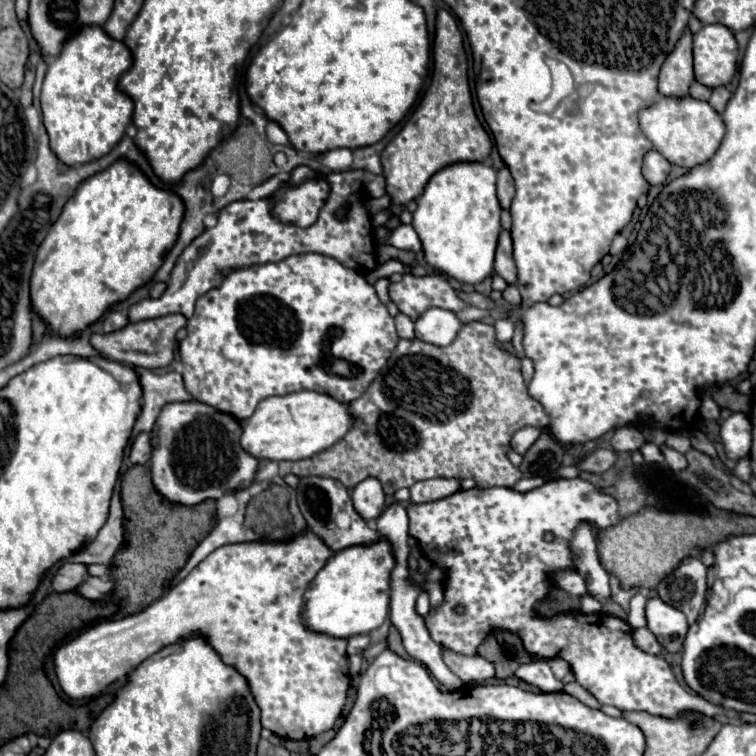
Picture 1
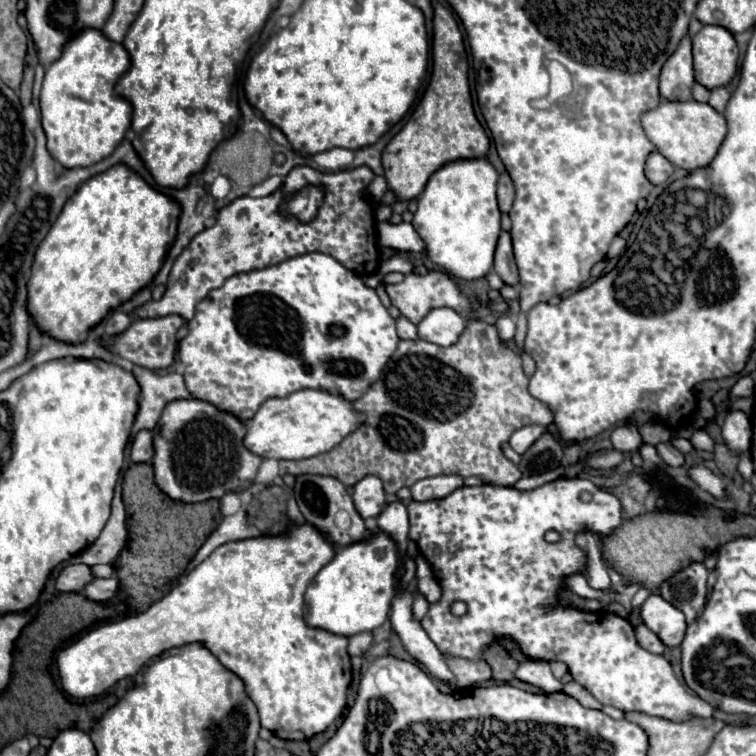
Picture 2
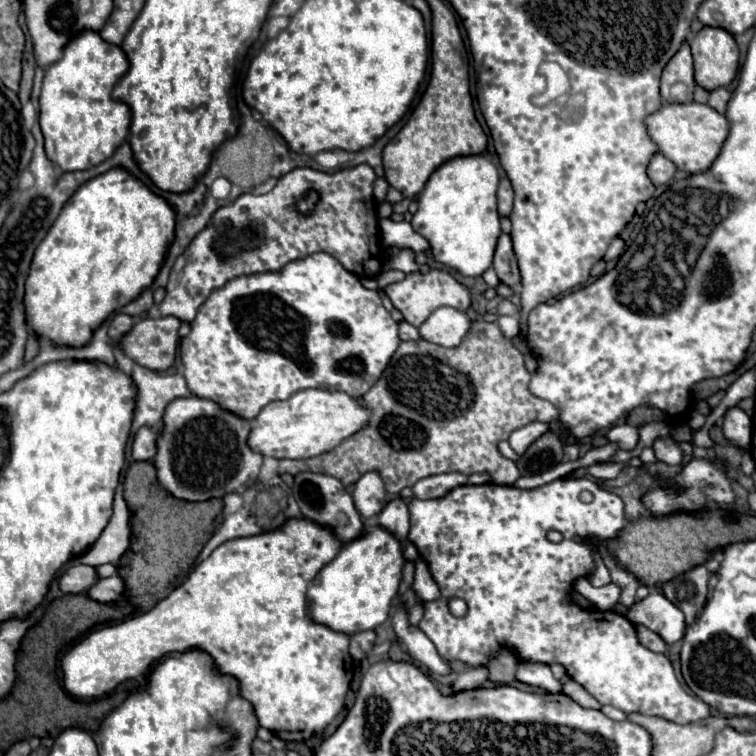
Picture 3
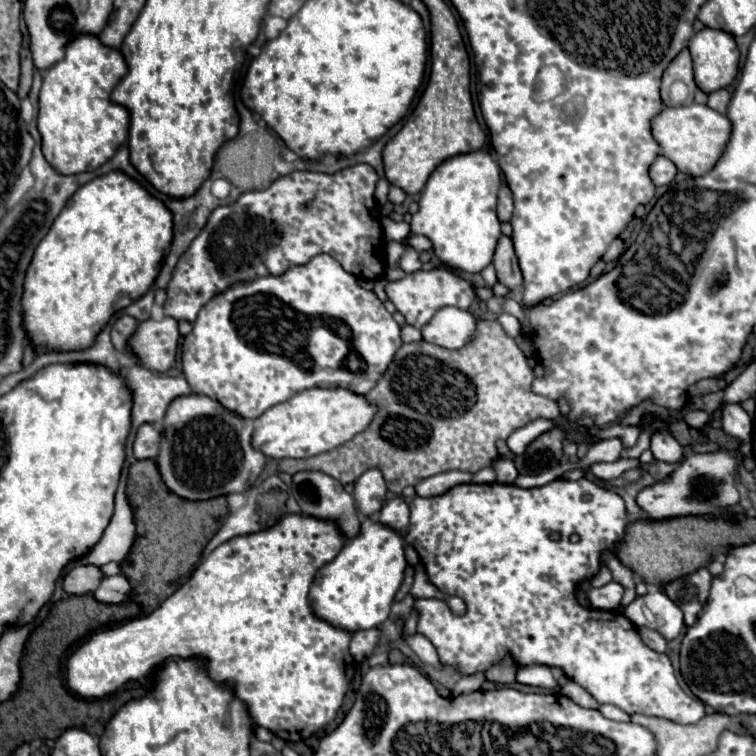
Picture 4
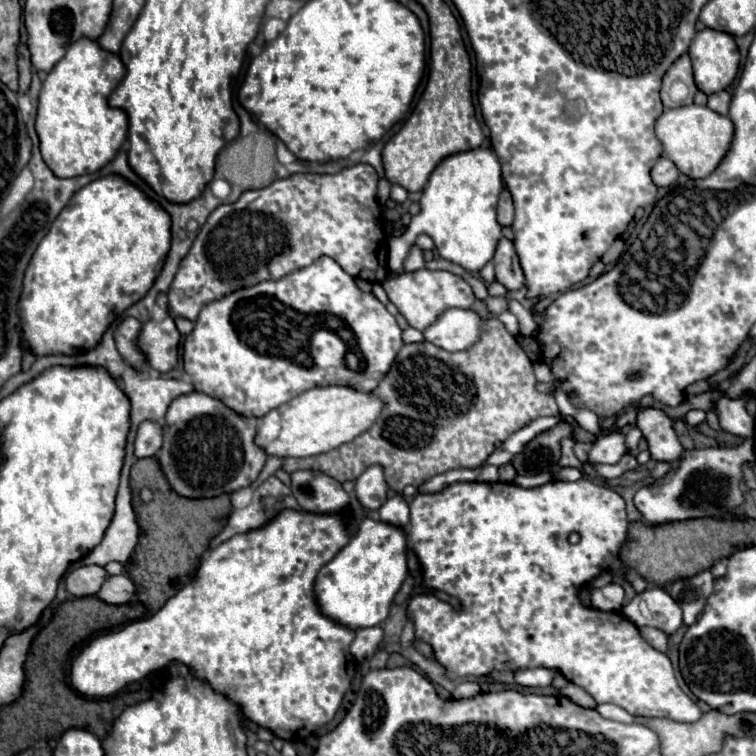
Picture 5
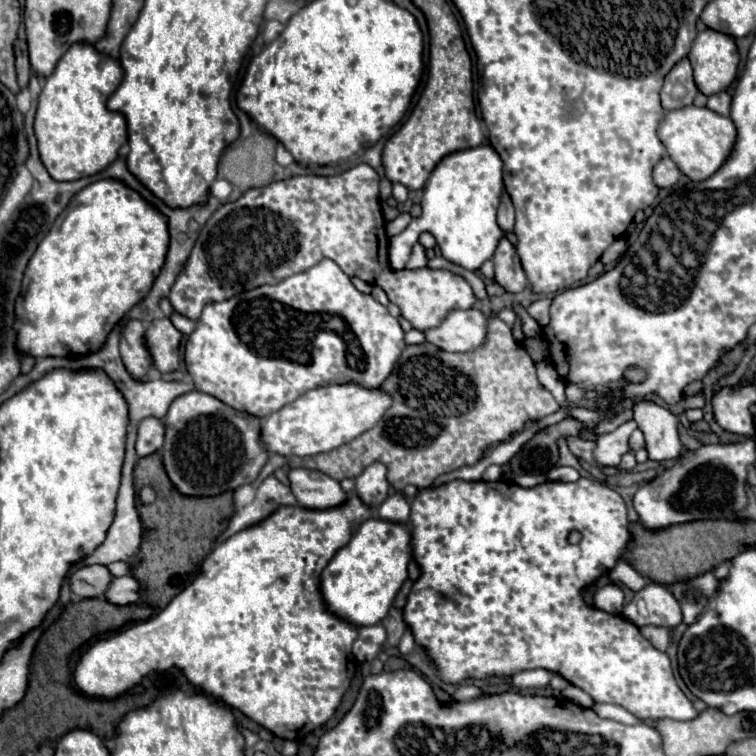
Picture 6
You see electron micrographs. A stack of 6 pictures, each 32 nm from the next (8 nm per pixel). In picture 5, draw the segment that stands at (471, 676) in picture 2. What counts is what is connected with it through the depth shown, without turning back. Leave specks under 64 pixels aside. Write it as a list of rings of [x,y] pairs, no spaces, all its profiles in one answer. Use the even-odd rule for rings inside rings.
[[[460,682],[452,694],[452,698],[460,700],[460,698],[472,698],[480,692],[480,686],[476,682]]]

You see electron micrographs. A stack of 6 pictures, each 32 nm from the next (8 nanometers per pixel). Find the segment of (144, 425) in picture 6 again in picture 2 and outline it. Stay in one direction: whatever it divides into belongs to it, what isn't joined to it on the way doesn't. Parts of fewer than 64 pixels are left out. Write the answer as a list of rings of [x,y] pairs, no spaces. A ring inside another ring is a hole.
[[[140,430],[132,442],[132,462],[146,462],[150,464],[154,456],[154,432],[152,430]]]

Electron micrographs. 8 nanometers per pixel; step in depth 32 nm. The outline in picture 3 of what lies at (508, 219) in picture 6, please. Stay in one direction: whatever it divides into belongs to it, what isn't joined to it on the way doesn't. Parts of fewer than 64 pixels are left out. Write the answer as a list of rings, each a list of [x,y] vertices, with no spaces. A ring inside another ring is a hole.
[[[502,178],[500,186],[498,186],[498,214],[500,214],[500,218],[508,218],[510,216],[510,212],[512,212],[512,198],[514,198],[512,186],[510,186],[508,178]]]

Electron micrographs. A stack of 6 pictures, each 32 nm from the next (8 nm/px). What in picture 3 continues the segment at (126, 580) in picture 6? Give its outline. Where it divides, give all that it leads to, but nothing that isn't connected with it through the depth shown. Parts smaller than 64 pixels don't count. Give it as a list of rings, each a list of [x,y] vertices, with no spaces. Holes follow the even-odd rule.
[[[116,574],[116,576],[110,576],[110,578],[100,578],[90,590],[90,598],[98,600],[98,602],[118,602],[122,598],[126,590],[126,584],[124,580]]]

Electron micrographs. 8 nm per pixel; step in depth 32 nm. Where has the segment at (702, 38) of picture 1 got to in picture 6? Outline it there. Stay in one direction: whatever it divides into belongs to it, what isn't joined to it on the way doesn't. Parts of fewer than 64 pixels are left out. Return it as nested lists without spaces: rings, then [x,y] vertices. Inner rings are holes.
[[[704,30],[698,32],[688,60],[694,68],[694,82],[706,96],[724,92],[736,80],[740,54],[730,36]]]

